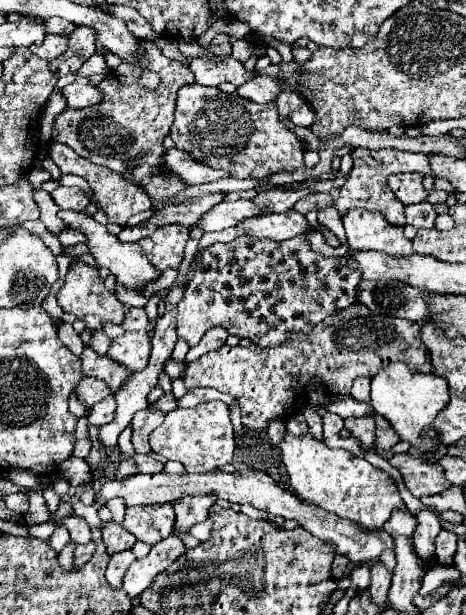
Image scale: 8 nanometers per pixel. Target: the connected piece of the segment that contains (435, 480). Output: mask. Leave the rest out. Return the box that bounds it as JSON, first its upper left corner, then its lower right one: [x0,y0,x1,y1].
[388,453,450,497]

